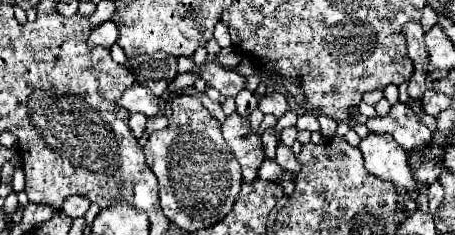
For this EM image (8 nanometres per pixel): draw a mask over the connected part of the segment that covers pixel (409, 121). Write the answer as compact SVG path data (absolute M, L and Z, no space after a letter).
M405 103L393 105L387 117L367 119L365 125L375 133L389 133L405 149L405 153L421 147L431 139L431 131L417 119L413 109Z

